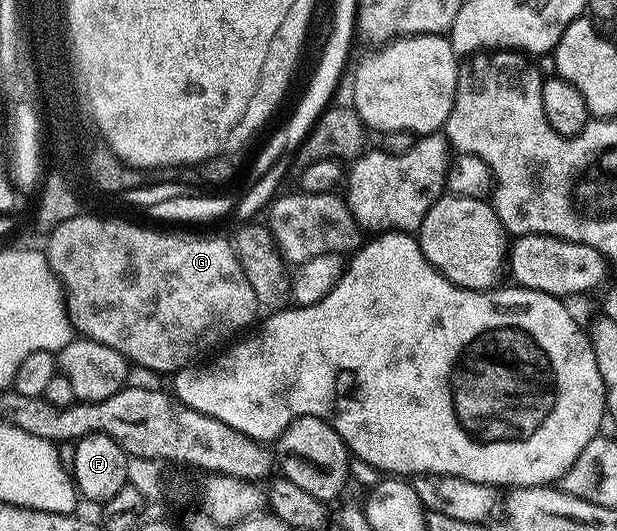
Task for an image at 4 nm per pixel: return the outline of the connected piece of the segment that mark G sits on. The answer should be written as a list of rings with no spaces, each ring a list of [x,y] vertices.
[[[87,213],[72,217],[71,220],[66,220],[53,227],[48,235],[50,240],[47,241],[46,247],[44,246],[46,260],[50,262],[54,275],[62,283],[62,294],[66,299],[66,312],[75,332],[81,338],[91,339],[101,345],[108,345],[109,348],[122,354],[135,367],[143,367],[159,373],[183,371],[184,368],[205,360],[211,353],[217,352],[223,345],[229,344],[235,337],[241,336],[247,330],[245,327],[254,318],[257,320],[260,315],[256,293],[252,293],[252,285],[248,285],[248,277],[245,276],[244,269],[241,268],[234,244],[229,238],[221,239],[218,235],[197,235],[194,232],[197,230],[194,229],[166,230],[170,231],[157,231],[154,227],[141,227],[138,223],[125,223],[122,219],[101,219],[98,213]]]

